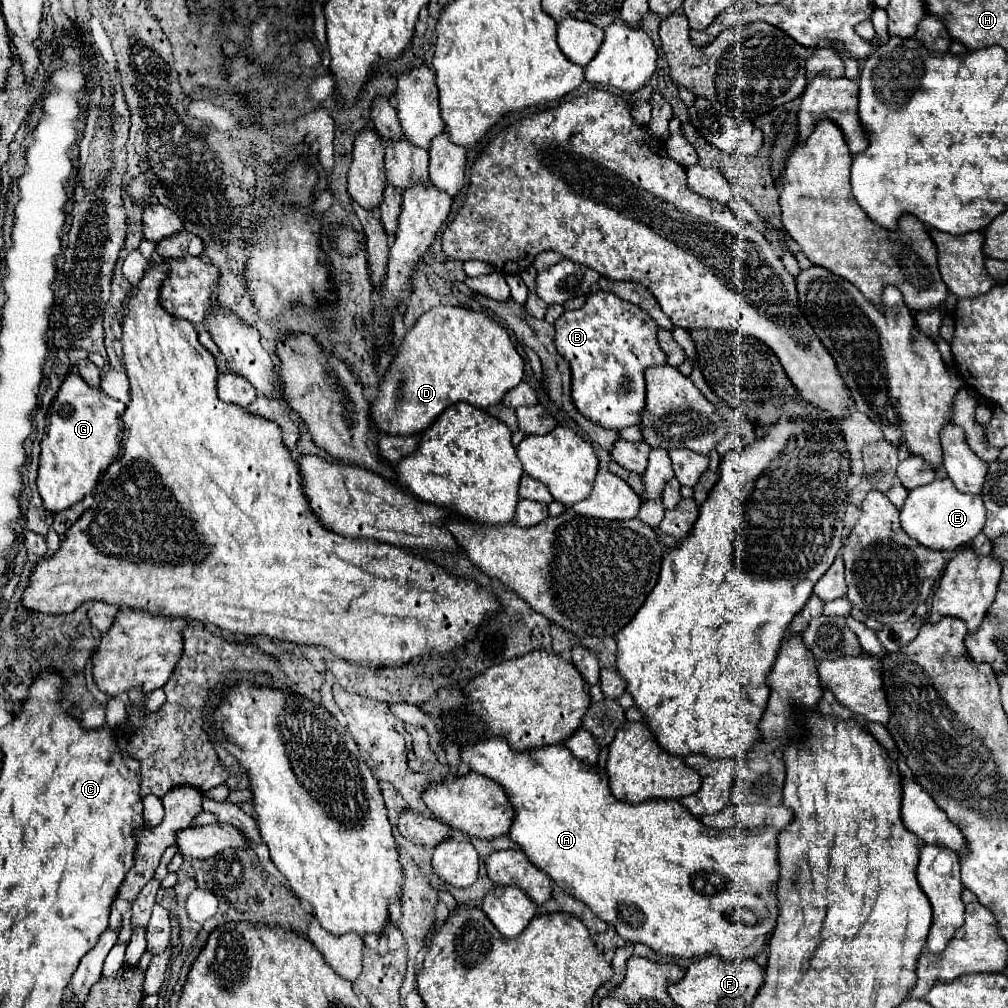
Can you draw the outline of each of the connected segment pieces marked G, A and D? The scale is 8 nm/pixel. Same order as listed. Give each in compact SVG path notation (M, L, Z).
M68 374L60 392L48 410L48 430L40 442L38 492L44 508L62 512L88 496L100 482L106 468L114 462L120 450L120 416L126 406L106 396L100 388L90 388L78 374Z
M478 738L466 744L460 744L460 760L466 762L472 772L482 774L496 784L504 788L508 794L508 800L514 810L514 820L510 826L508 836L520 844L520 848L526 852L526 856L540 868L544 870L566 894L582 900L598 918L608 922L624 940L636 944L646 944L654 952L660 954L670 954L670 956L680 956L680 958L692 958L692 956L706 956L706 954L718 954L722 960L746 960L754 958L768 936L768 932L774 930L776 926L776 916L778 916L778 900L776 900L776 886L778 886L778 848L776 848L776 830L766 828L766 830L706 830L698 818L686 810L678 800L646 800L640 804L628 804L610 794L610 784L608 778L600 774L596 766L586 766L584 762L578 762L570 750L562 744L554 746L544 746L544 748L534 748L534 750L512 750L510 744L504 738Z
M436 306L422 314L410 328L400 348L396 350L396 356L386 374L388 376L384 376L380 384L378 400L372 404L372 420L384 432L408 436L426 430L450 404L468 402L484 410L500 402L506 392L522 382L524 360L512 344L508 332L484 312L454 306Z

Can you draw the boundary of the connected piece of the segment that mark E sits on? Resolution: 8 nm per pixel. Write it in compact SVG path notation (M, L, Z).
M950 478L934 480L926 486L910 490L904 506L900 508L900 522L904 532L932 550L956 550L972 542L974 536L984 528L984 520L986 510L982 498L956 490Z

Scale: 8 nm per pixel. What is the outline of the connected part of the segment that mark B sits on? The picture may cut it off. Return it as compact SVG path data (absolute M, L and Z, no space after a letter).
M598 292L580 310L564 312L556 322L556 348L570 362L574 406L592 422L620 430L636 426L644 408L644 370L666 364L656 342L656 322L632 302Z

